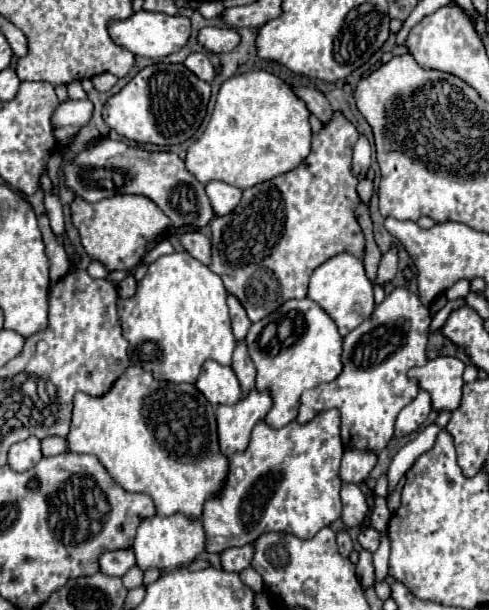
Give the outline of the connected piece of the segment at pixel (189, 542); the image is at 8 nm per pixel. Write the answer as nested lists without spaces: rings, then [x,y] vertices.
[[[173,514],[167,518],[161,516],[143,518],[137,528],[133,552],[137,558],[137,566],[141,570],[149,568],[175,570],[179,566],[191,564],[201,552],[205,552],[205,532],[199,520],[189,520],[185,514]]]

